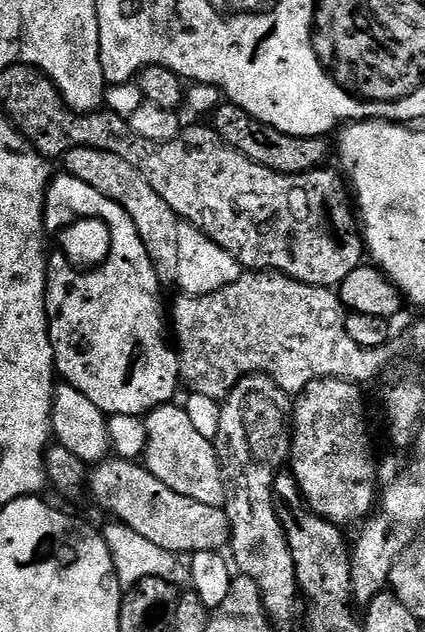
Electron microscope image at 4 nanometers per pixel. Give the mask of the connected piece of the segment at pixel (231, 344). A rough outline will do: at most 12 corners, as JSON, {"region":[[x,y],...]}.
{"region":[[249,270],[178,297],[184,387],[368,386],[392,343],[347,334],[334,289]]}

